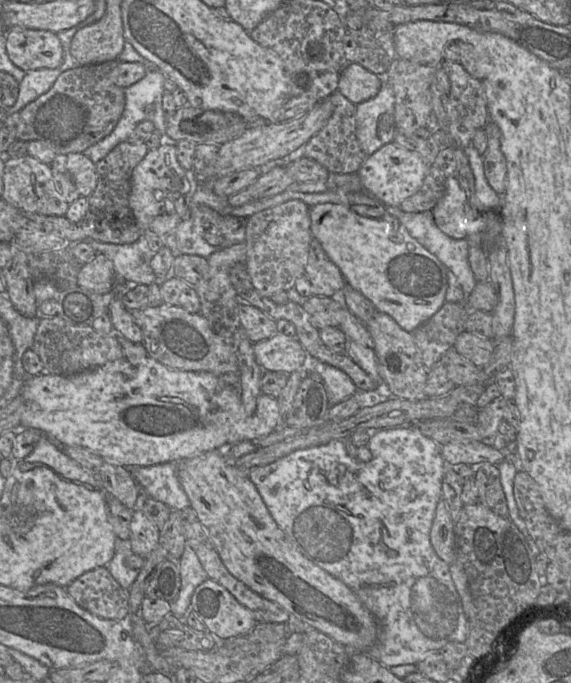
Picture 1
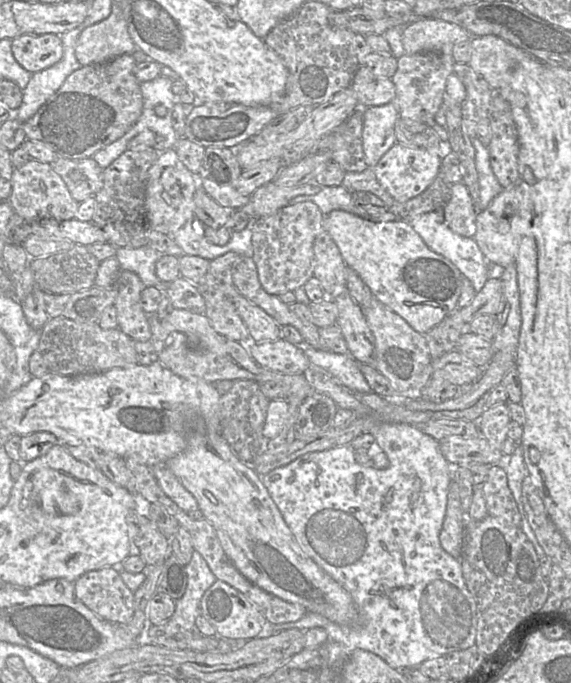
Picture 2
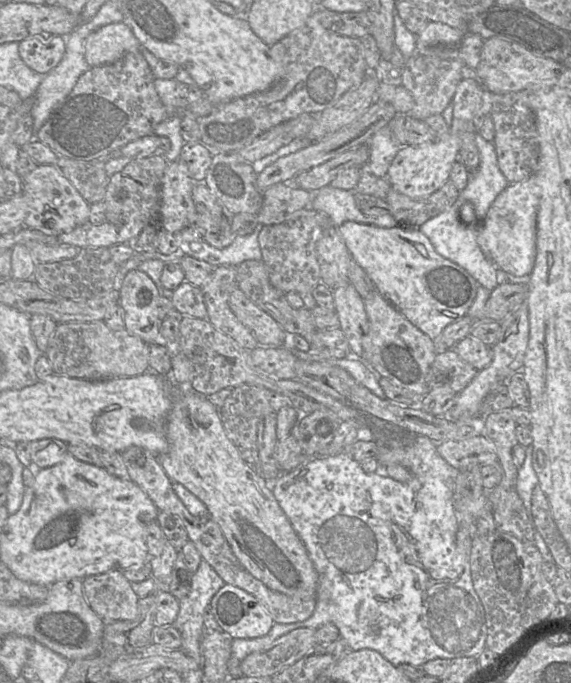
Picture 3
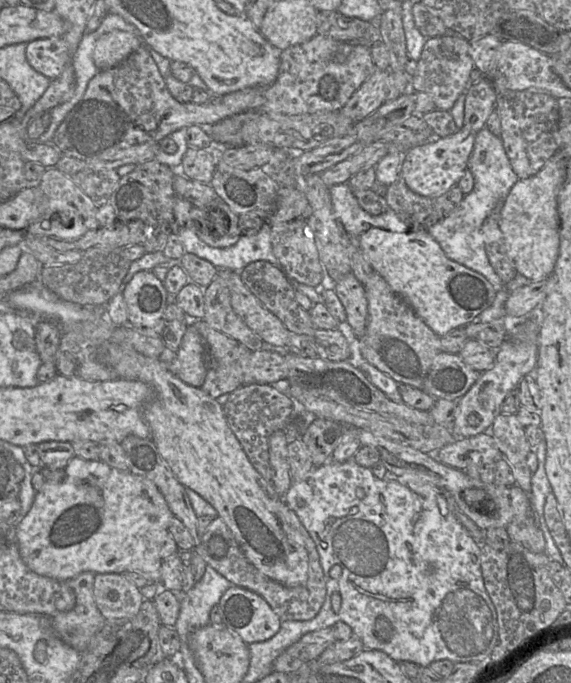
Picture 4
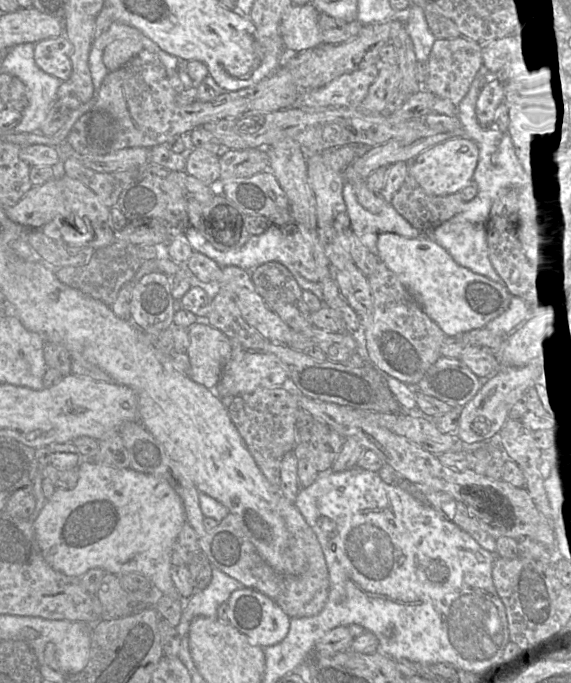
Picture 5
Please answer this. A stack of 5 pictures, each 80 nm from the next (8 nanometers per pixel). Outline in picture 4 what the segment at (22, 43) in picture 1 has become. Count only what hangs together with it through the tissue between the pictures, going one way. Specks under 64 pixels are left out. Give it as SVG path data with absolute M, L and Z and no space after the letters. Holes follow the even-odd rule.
M63 37L42 38L27 44L26 59L34 70L54 80L70 62L70 53Z

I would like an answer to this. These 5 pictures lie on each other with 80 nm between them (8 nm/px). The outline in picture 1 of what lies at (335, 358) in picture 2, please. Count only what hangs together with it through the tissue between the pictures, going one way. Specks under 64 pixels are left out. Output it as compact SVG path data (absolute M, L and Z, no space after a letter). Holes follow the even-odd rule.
M309 358L306 369L322 379L331 407L357 391L354 382L345 372L320 360Z

